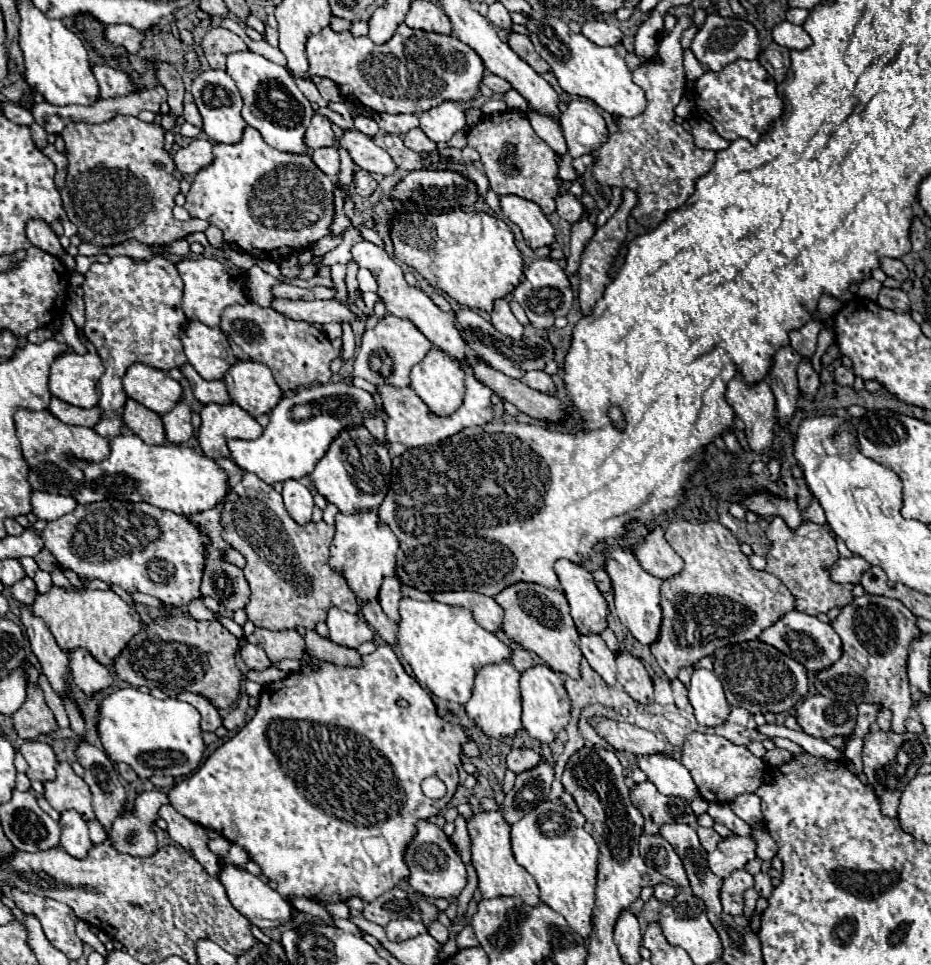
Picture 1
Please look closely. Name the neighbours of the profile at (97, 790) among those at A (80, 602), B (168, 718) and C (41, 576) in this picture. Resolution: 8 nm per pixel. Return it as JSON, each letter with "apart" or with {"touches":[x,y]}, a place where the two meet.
{"A":"apart","B":{"touches":[109,758]},"C":"apart"}

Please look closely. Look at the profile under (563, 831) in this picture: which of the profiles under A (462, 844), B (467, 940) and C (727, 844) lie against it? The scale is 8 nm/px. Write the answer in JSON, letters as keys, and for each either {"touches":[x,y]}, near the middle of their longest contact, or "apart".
{"A":"apart","B":"apart","C":"apart"}

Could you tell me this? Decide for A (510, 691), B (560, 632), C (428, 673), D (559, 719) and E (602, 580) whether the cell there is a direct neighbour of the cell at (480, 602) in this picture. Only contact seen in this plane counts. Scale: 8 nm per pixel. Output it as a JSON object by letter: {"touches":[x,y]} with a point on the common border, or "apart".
{"A":"apart","B":{"touches":[501,609]},"C":{"touches":[465,609]},"D":"apart","E":"apart"}

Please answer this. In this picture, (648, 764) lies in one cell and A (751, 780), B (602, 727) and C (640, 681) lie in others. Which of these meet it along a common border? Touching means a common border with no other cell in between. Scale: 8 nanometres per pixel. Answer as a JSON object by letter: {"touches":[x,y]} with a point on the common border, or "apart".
{"A":{"touches":[689,773]},"B":{"touches":[657,752]},"C":"apart"}

